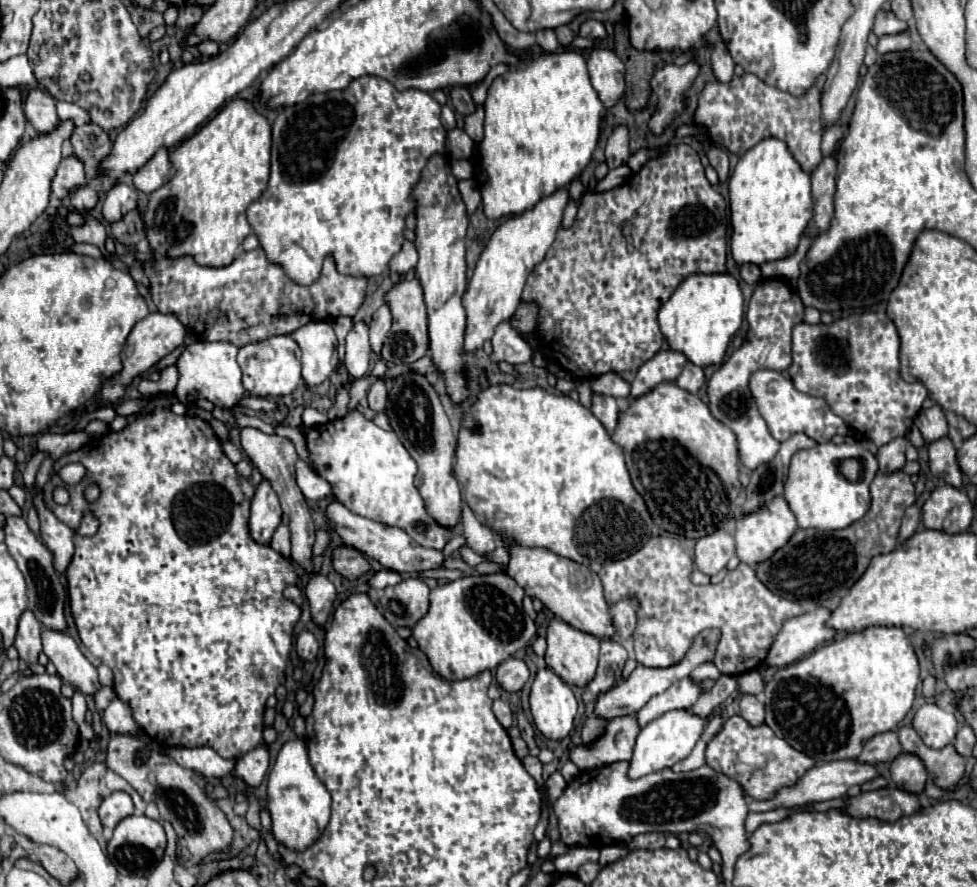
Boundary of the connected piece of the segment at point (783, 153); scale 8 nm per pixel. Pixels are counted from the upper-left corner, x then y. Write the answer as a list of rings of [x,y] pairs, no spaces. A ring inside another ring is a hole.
[[[761,140],[739,158],[729,176],[729,206],[733,226],[731,254],[739,266],[763,266],[765,262],[787,258],[795,252],[807,222],[813,218],[809,174],[799,168],[783,140]]]

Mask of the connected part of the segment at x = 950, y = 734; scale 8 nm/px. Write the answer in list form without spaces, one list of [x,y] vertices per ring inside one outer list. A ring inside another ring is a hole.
[[[923,704],[913,718],[913,730],[921,736],[925,746],[943,748],[955,740],[957,720],[953,712],[939,708],[937,704]]]

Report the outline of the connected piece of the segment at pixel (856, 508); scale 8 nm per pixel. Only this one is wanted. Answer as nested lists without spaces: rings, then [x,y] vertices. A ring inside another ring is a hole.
[[[817,444],[809,450],[799,450],[791,458],[789,478],[785,482],[785,500],[793,510],[797,524],[801,528],[817,528],[817,530],[839,530],[851,526],[853,522],[861,520],[869,510],[869,484],[879,472],[877,458],[863,448],[861,444]],[[857,460],[859,462],[859,476],[857,480],[849,480],[841,472],[841,462]]]

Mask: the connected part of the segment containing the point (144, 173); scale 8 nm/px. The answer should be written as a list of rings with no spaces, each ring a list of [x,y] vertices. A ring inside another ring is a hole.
[[[161,148],[139,172],[133,174],[133,186],[145,194],[151,194],[157,188],[161,188],[165,182],[169,182],[173,174],[175,174],[175,168],[169,162],[167,150]]]

